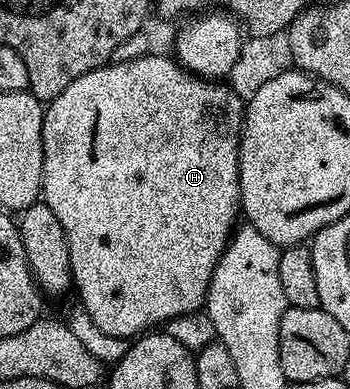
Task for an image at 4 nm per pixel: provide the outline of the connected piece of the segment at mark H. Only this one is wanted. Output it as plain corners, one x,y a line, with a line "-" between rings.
155,51
146,57
134,58
130,62
101,65
98,69
80,75
60,95
45,106
42,114
42,145
46,148
46,169
42,173
42,196
48,207
52,207
64,235
68,239
70,252
70,275
73,288
78,288
80,308
88,311
92,323
104,331
104,335
116,335
127,339
137,338
147,331
157,330
166,322
199,312
206,304
206,292
214,274
216,263
230,241
240,217
240,175
238,174
238,148
242,138
243,98
238,98
234,89
218,79
197,77
173,56
161,57

